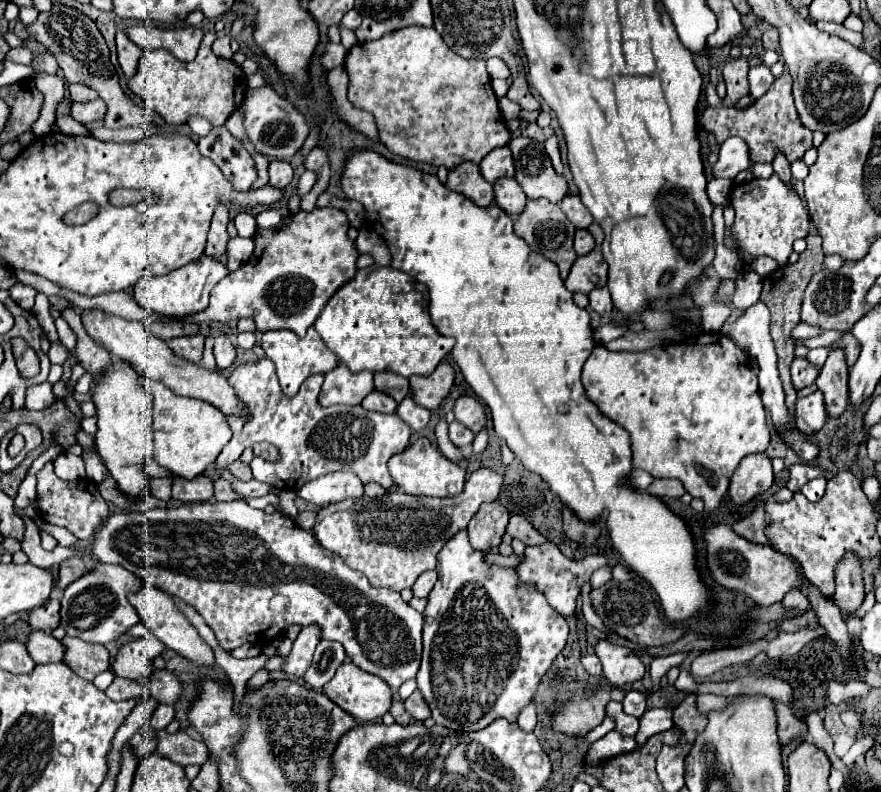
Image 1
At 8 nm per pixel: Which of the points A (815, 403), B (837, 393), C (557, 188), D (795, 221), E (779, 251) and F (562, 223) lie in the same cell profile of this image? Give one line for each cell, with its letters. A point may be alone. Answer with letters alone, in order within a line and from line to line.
A
B
C
D E
F

